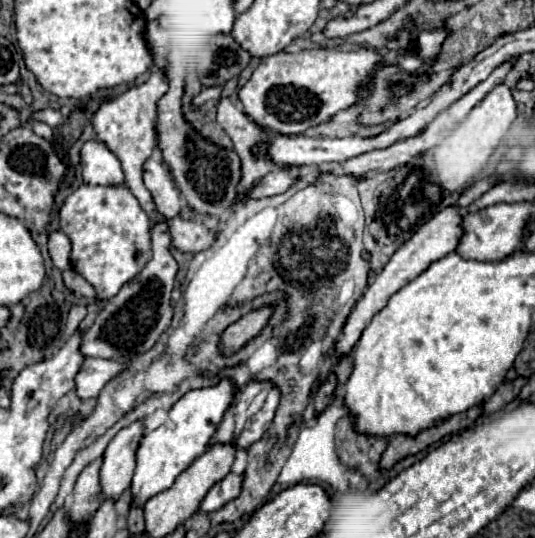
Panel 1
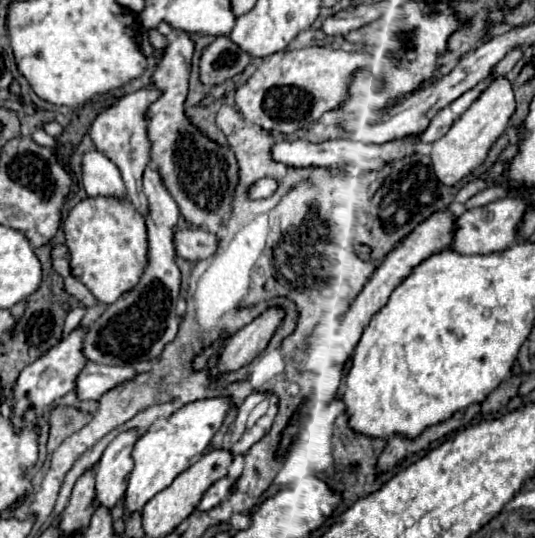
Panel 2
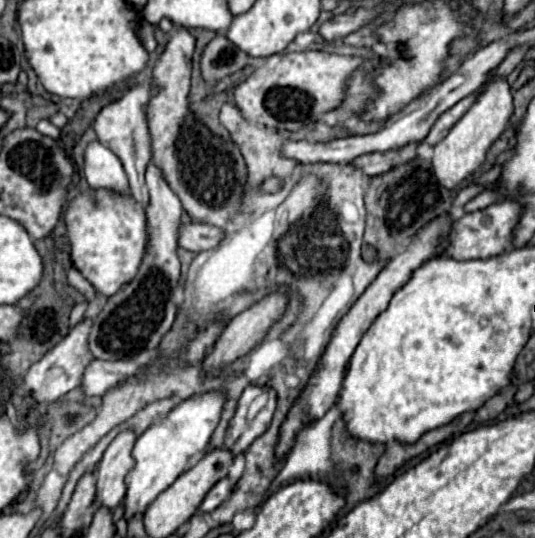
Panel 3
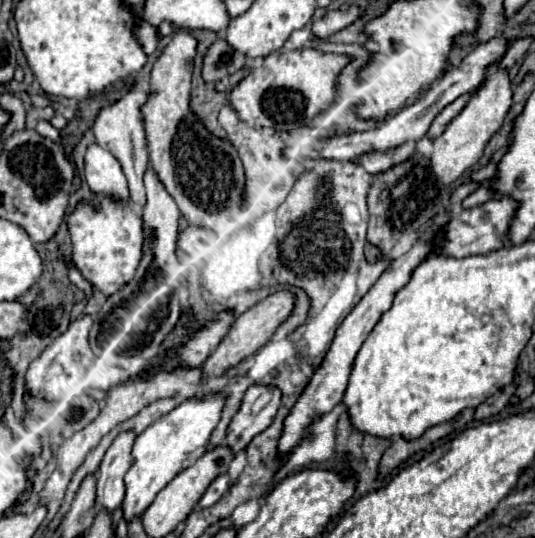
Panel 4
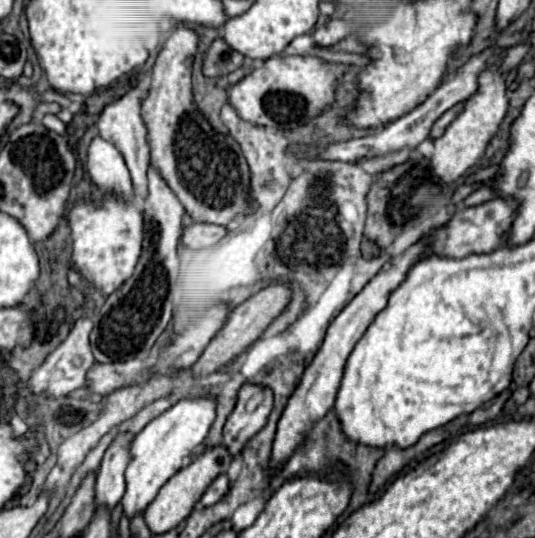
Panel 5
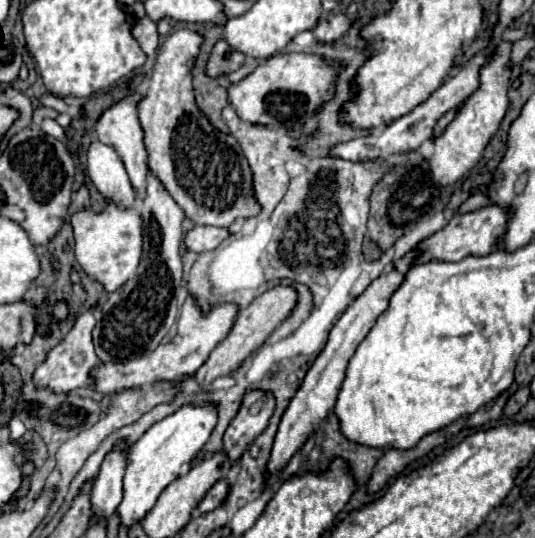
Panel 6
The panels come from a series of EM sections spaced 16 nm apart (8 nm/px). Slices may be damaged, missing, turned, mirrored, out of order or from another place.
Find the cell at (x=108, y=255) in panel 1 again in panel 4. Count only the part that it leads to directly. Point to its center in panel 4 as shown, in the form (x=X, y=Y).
(x=107, y=244)

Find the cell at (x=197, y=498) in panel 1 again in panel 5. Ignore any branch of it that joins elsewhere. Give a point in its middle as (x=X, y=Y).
(x=175, y=502)

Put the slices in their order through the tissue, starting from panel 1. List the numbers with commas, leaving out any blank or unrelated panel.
1, 2, 3, 4, 5, 6

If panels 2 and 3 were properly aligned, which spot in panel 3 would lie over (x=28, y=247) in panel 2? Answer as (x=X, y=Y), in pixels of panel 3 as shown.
(x=28, y=238)

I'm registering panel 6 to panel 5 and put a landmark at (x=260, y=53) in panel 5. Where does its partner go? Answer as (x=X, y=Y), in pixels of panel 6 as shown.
(x=262, y=51)

